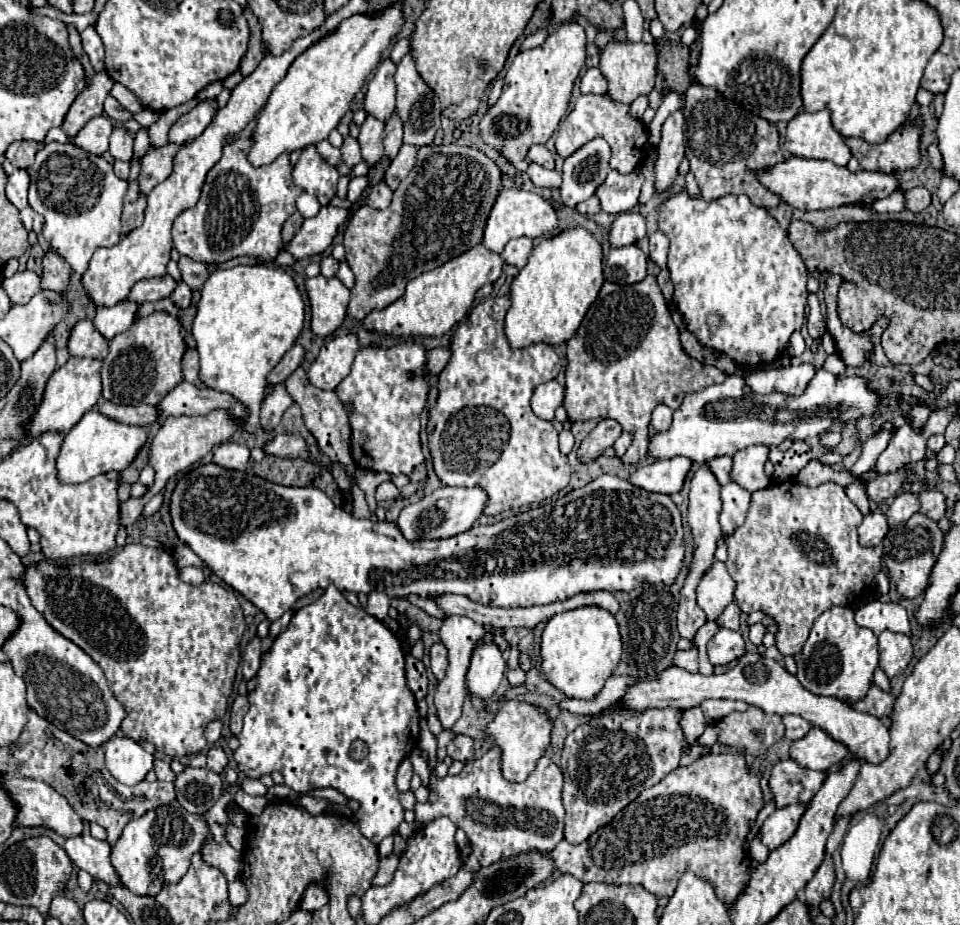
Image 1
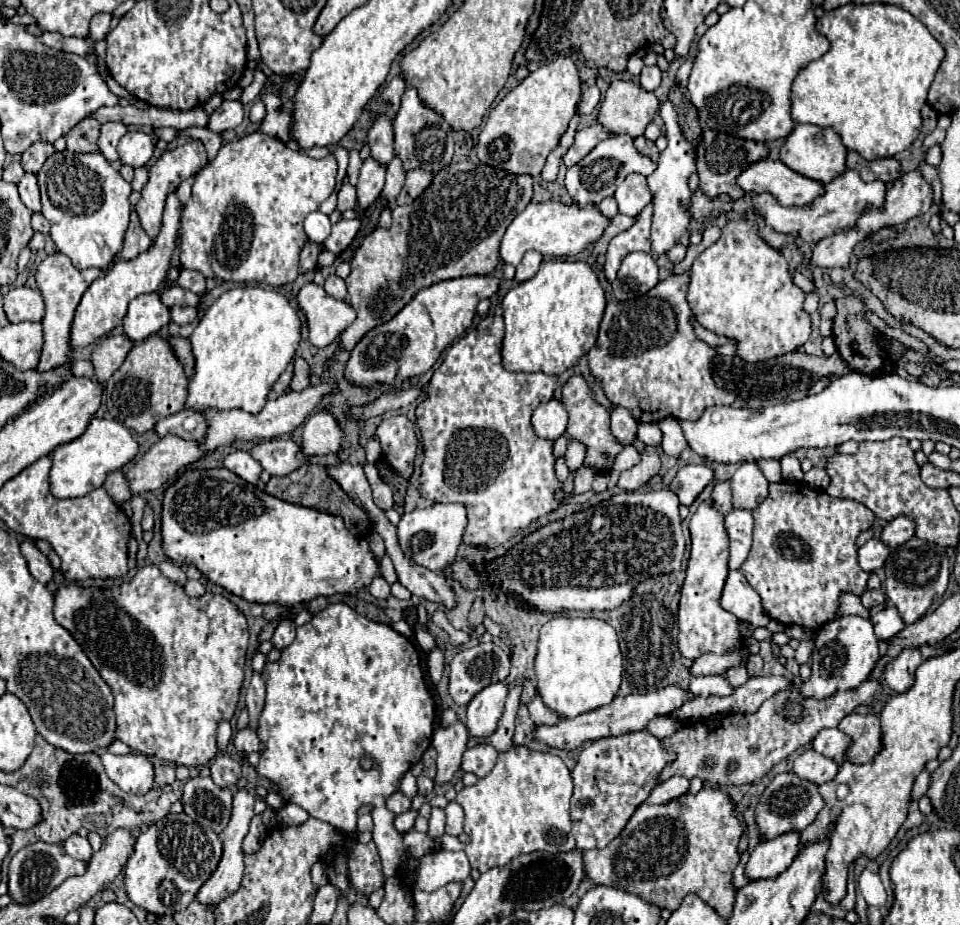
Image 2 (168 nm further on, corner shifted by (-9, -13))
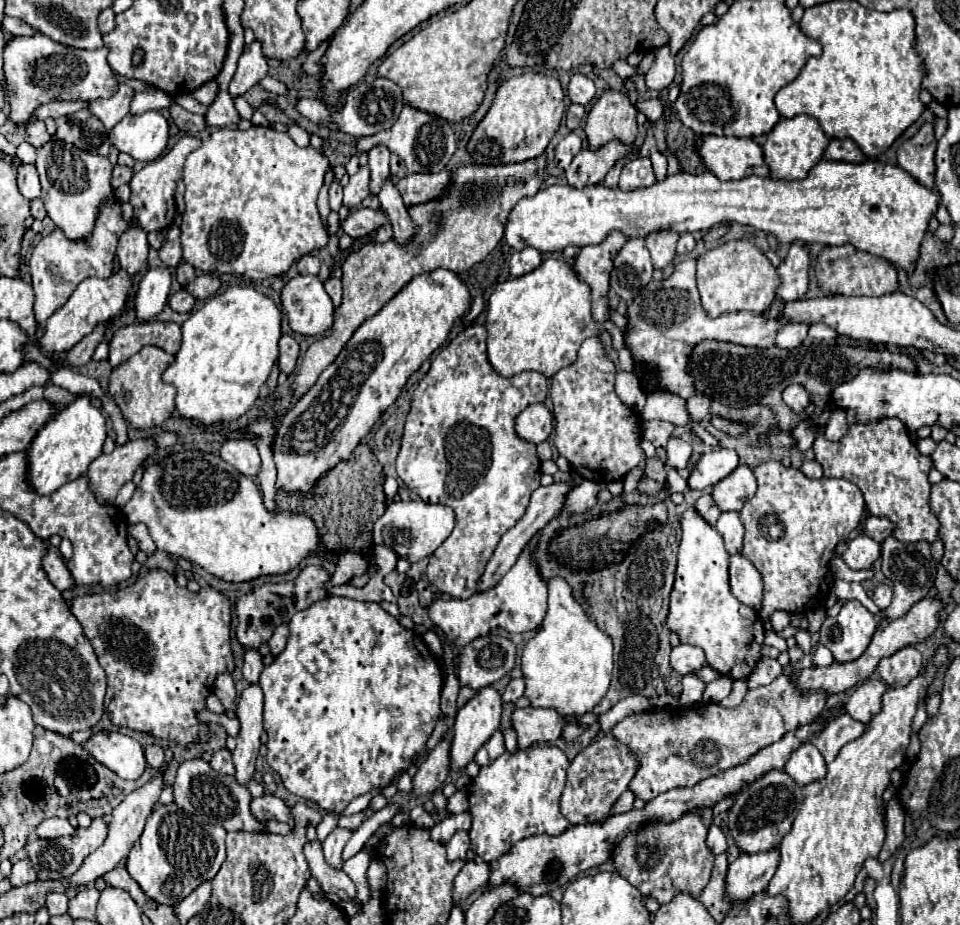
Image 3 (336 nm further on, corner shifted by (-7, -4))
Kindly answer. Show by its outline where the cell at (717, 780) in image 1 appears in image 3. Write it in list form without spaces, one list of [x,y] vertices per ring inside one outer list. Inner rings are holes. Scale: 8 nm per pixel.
[[[699,810],[689,812],[671,824],[649,822],[641,830],[629,832],[623,842],[615,846],[613,862],[623,878],[627,878],[641,894],[655,898],[659,904],[671,902],[679,892],[699,898],[709,882],[715,858],[705,844],[705,836],[707,826],[701,822]]]

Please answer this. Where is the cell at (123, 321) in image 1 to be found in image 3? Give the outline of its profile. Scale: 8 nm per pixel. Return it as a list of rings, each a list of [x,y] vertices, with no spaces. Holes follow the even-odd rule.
[[[167,266],[149,268],[139,280],[139,292],[135,296],[137,318],[147,322],[153,320],[165,306],[171,288],[171,270]]]

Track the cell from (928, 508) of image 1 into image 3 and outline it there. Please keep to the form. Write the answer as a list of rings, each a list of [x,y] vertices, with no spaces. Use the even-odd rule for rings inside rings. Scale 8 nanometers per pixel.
[[[847,414],[847,424],[849,424],[849,432],[839,440],[839,442],[831,442],[823,436],[823,426],[819,426],[819,434],[813,442],[813,454],[815,460],[823,466],[823,474],[831,476],[831,478],[845,478],[849,482],[853,482],[865,496],[867,508],[873,516],[885,516],[895,524],[893,536],[901,542],[929,542],[933,544],[939,536],[939,520],[931,514],[929,510],[929,490],[931,484],[927,480],[929,470],[933,468],[933,460],[931,456],[923,456],[915,442],[909,436],[909,430],[905,428],[903,422],[897,422],[897,418],[881,418],[881,422],[869,422],[869,426],[861,426],[859,422],[853,422],[853,418],[849,418]]]

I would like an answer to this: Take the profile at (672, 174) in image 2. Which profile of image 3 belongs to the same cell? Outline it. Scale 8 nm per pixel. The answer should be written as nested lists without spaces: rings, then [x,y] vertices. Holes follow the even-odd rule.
[[[661,230],[661,232],[653,232],[649,234],[647,240],[647,248],[651,252],[653,264],[655,268],[663,270],[665,266],[669,266],[675,258],[675,246],[677,246],[677,238],[679,234],[673,230]]]

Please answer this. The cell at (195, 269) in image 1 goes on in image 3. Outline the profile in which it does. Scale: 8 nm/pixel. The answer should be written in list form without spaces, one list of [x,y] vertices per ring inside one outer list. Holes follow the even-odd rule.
[[[181,262],[181,264],[177,266],[175,276],[177,276],[177,282],[179,282],[181,286],[187,286],[189,282],[195,280],[195,270],[193,270],[193,266],[189,266],[187,262]]]

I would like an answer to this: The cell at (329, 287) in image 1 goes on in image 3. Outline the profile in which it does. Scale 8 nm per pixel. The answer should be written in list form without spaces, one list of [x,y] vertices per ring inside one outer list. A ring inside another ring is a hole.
[[[295,276],[291,278],[283,288],[281,288],[281,304],[283,310],[287,312],[289,318],[289,328],[297,334],[305,334],[305,336],[317,336],[325,330],[331,328],[333,324],[333,302],[329,298],[329,294],[323,288],[323,282],[317,276]]]

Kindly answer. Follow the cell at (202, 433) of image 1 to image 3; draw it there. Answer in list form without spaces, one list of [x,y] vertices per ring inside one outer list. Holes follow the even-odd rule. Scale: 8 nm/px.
[[[141,438],[131,440],[125,446],[117,446],[111,454],[101,454],[93,460],[85,476],[97,502],[113,504],[119,488],[133,478],[137,466],[153,456],[155,450],[157,444],[151,438]]]

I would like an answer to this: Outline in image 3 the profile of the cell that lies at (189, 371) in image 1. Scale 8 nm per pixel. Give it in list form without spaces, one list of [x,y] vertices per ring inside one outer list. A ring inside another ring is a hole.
[[[159,320],[119,328],[113,340],[109,342],[109,364],[117,368],[121,362],[129,360],[135,352],[139,352],[147,344],[163,348],[169,354],[175,354],[181,346],[181,328],[175,322]]]

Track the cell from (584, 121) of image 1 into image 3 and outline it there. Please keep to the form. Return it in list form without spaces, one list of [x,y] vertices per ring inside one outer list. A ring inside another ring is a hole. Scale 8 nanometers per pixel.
[[[571,132],[555,148],[555,166],[561,170],[567,170],[571,160],[579,154],[579,150],[581,150],[581,140],[575,132]]]

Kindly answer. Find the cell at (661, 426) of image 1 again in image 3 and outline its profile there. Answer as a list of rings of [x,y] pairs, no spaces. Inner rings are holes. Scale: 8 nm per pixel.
[[[671,438],[667,444],[667,466],[681,470],[689,466],[693,454],[693,446],[681,438]]]

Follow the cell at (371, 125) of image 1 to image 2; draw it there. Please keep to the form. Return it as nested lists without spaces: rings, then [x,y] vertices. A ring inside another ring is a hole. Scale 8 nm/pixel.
[[[367,157],[363,161],[357,183],[357,203],[361,207],[369,207],[379,197],[385,183],[385,171],[387,171],[385,165],[375,161],[373,157]]]

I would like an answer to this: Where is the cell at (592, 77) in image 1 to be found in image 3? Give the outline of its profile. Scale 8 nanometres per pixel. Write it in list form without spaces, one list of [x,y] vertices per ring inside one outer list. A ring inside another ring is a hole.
[[[571,74],[571,80],[567,84],[567,96],[571,102],[585,106],[595,96],[595,86],[583,74]]]

